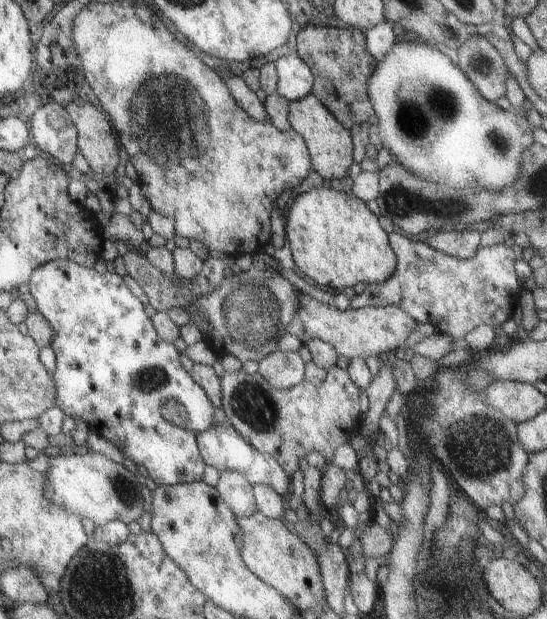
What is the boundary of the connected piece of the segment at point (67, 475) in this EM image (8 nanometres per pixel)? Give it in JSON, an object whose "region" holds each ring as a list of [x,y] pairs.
{"region":[[[88,449],[86,454],[50,456],[50,466],[44,474],[42,496],[50,504],[64,508],[64,512],[74,514],[80,520],[90,520],[94,526],[120,520],[123,524],[136,521],[143,511],[142,499],[134,496],[132,500],[120,498],[120,480],[128,480],[129,472],[121,464],[108,460],[106,456]]]}

